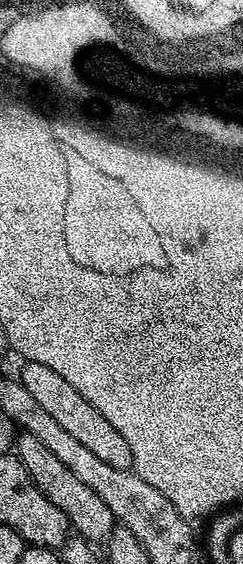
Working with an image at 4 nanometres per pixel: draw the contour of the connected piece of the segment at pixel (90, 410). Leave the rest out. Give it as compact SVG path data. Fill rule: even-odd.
M26 361L24 365L21 374L19 373L19 380L23 388L31 392L35 404L41 405L74 440L79 440L79 444L83 444L83 448L88 448L93 455L99 456L103 464L111 464L111 468L120 470L133 470L131 447L115 429L115 424L111 424L107 416L103 416L103 412L99 412L87 400L83 400L83 396L79 396L79 392L75 392L75 388L71 388L71 384L67 384L67 380L59 376L59 372L47 368L47 364Z

